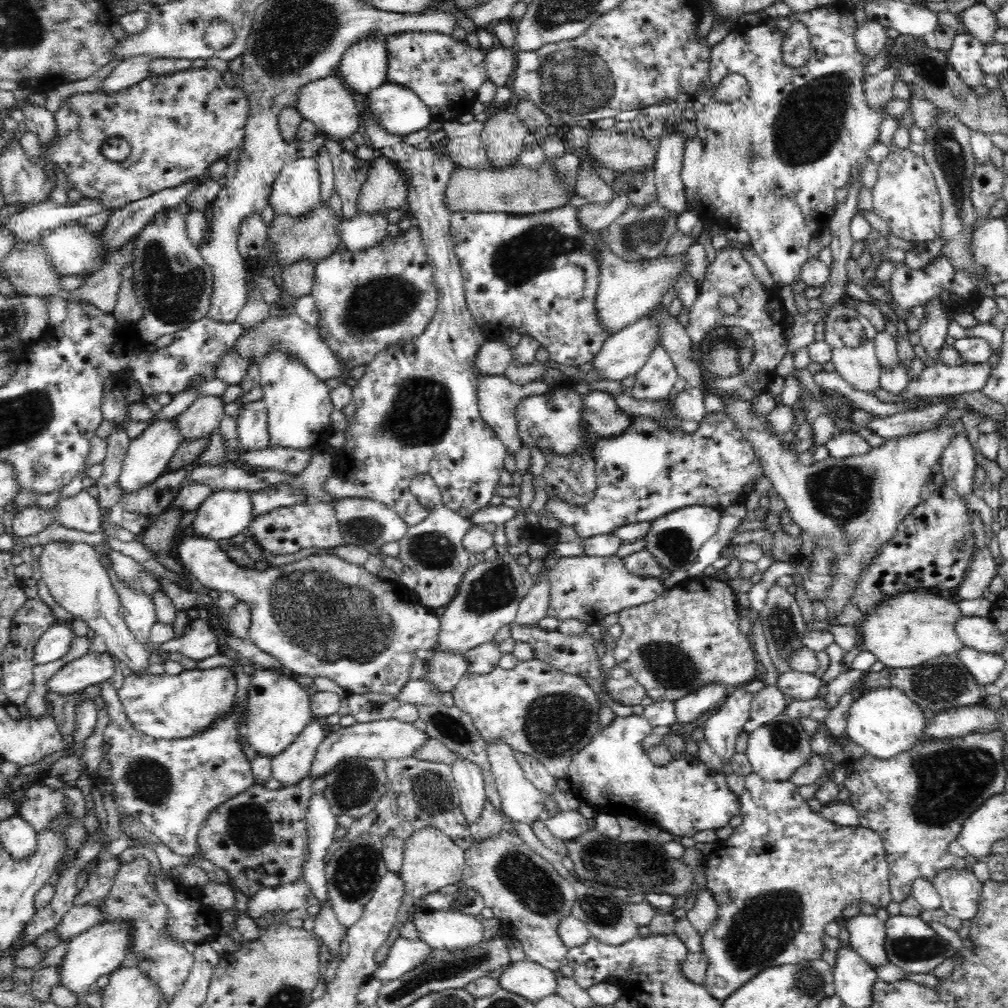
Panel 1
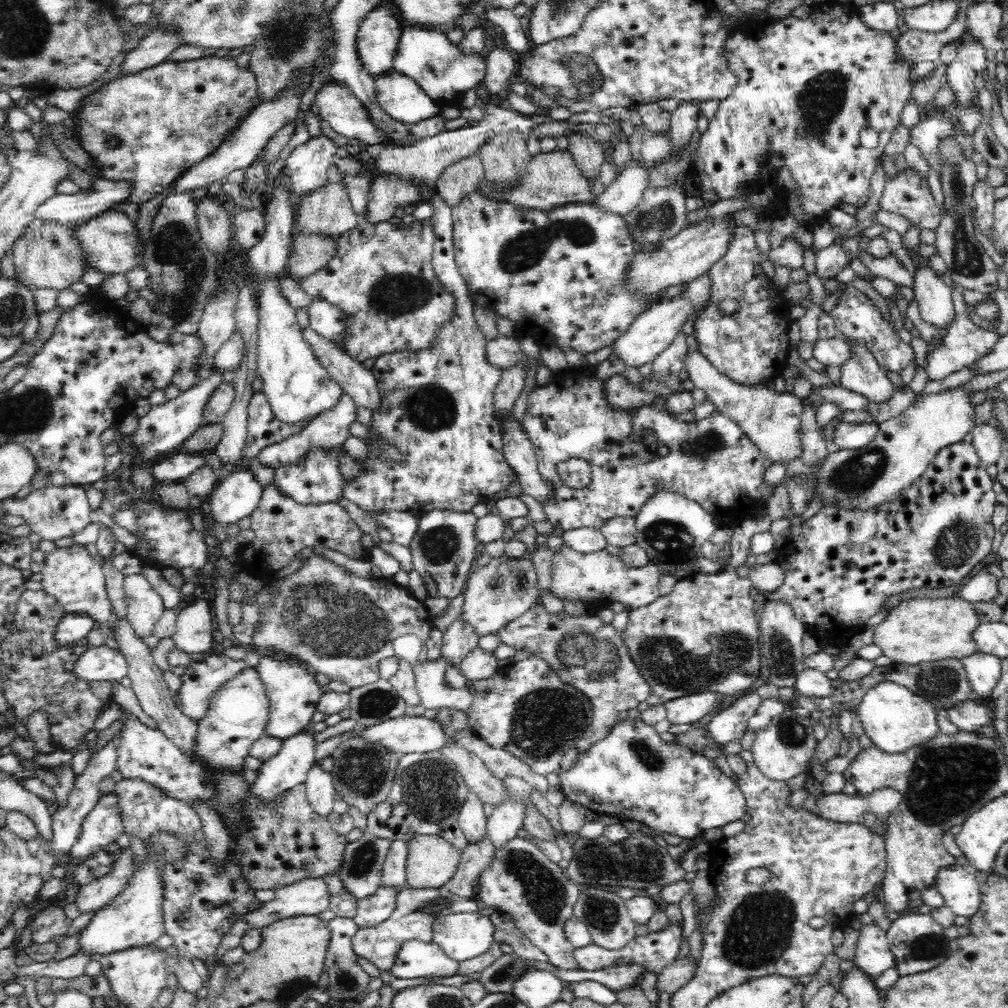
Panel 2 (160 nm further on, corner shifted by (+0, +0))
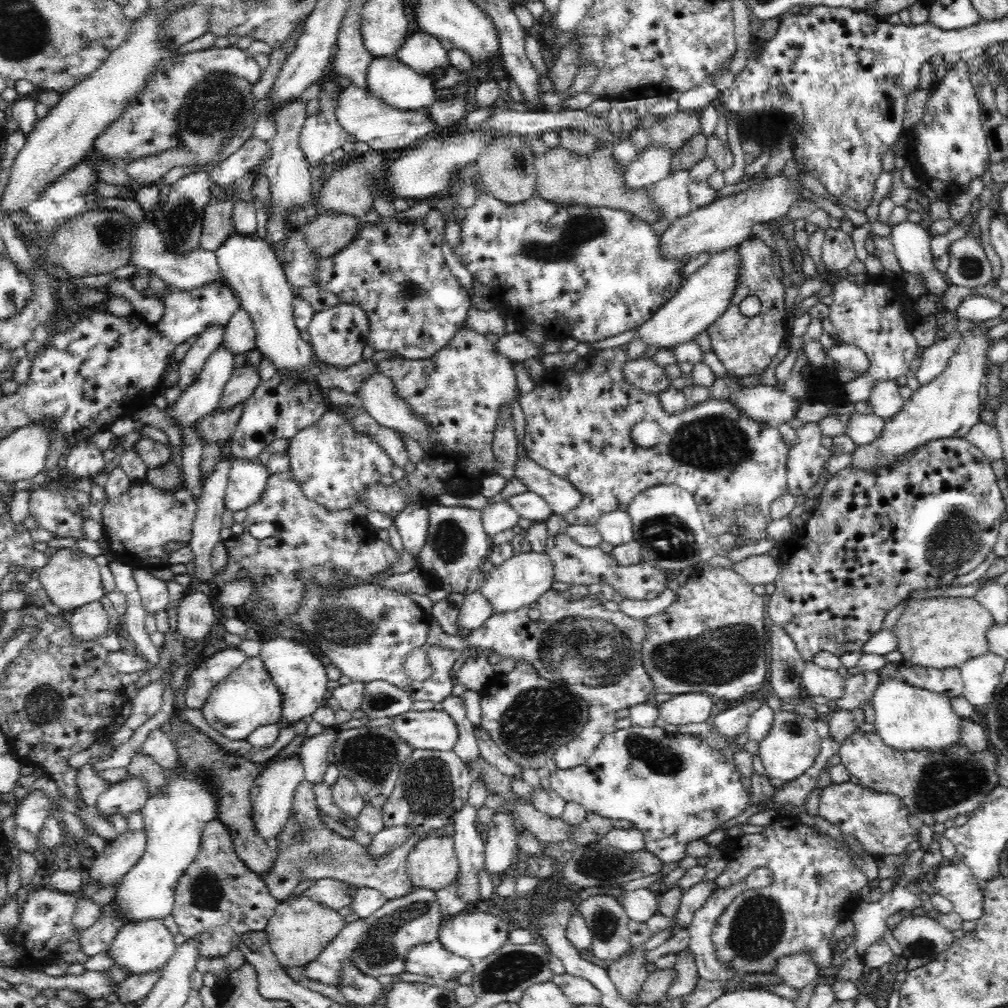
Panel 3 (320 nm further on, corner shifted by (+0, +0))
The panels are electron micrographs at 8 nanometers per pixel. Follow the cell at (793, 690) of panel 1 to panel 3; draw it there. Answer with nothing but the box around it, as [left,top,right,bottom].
[801,662,845,702]

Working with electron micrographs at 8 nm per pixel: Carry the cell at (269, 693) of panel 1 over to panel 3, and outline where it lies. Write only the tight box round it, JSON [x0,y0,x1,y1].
[260,637,332,726]

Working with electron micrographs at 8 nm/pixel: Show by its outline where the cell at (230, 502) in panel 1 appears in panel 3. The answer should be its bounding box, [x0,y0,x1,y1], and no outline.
[225,458,269,513]

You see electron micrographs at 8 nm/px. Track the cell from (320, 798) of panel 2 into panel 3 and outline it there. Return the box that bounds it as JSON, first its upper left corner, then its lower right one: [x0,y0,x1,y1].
[299,727,338,786]

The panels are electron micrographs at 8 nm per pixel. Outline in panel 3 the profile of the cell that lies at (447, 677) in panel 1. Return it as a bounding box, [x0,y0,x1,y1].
[454,589,494,638]

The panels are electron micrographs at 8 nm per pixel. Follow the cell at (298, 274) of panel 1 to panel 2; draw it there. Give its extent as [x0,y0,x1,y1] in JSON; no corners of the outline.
[288,233,337,282]

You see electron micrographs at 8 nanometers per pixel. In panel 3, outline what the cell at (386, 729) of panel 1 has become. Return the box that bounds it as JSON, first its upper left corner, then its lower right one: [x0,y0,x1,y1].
[390,709,460,751]

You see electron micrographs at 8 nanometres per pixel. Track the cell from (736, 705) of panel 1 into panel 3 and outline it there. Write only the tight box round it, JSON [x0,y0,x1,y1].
[712,700,762,740]

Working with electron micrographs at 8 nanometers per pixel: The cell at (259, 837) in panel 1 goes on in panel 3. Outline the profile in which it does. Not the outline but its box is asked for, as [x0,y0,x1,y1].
[262,779,455,902]

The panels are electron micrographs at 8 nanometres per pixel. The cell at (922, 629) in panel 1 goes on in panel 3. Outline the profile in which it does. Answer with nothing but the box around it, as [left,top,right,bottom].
[895,597,995,668]

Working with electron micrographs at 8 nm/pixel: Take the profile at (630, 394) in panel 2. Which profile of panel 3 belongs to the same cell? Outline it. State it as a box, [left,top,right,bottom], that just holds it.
[624,356,673,396]

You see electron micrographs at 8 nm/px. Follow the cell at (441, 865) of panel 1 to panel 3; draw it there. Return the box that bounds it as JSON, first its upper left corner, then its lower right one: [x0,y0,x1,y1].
[407,837,458,890]

